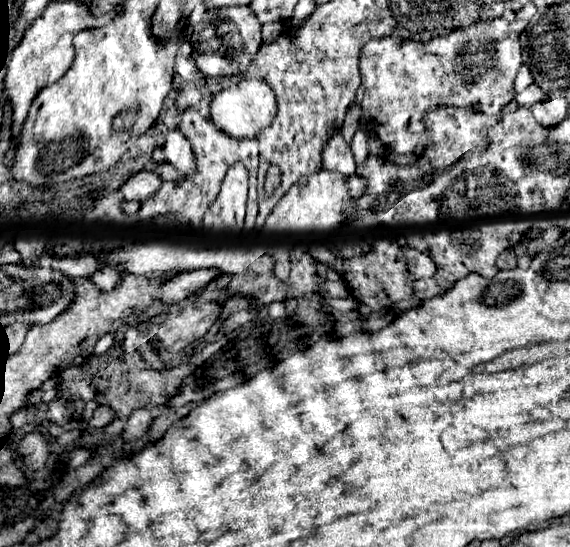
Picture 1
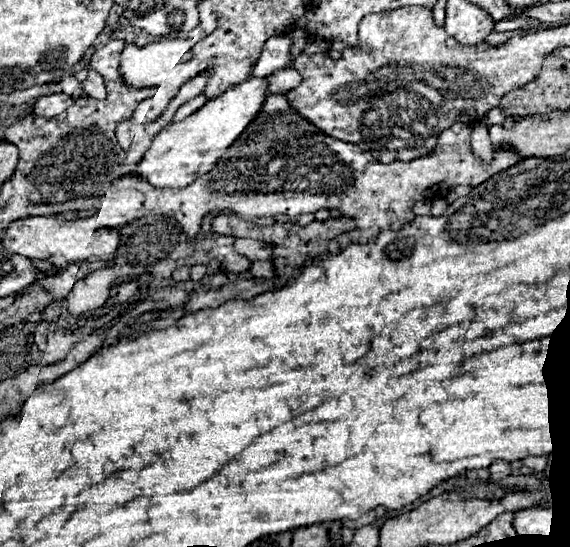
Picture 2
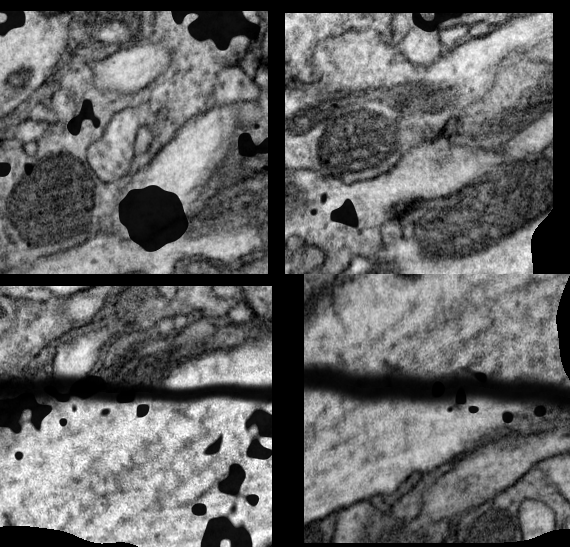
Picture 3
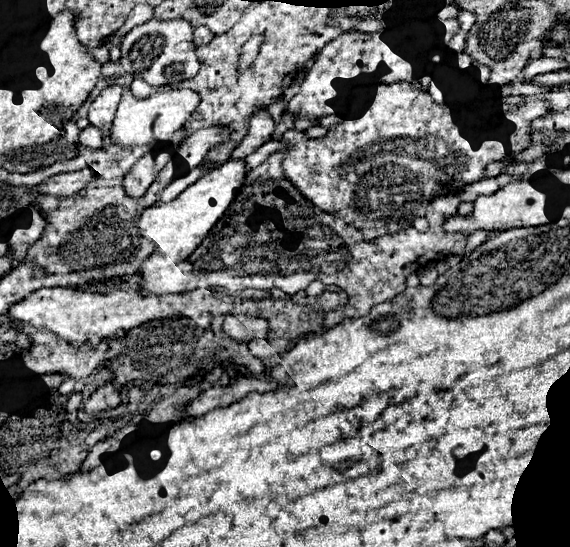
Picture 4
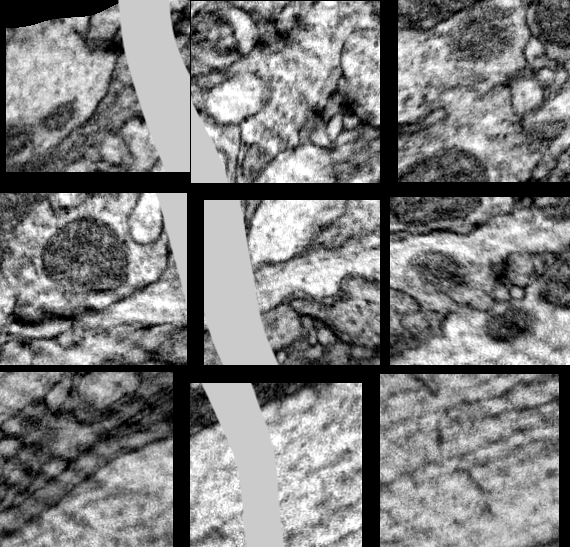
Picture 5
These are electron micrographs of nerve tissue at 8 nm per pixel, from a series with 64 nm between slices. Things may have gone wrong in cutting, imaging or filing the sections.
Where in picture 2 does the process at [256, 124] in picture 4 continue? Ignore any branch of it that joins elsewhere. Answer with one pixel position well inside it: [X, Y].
[275, 57]

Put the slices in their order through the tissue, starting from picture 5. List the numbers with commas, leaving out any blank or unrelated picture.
5, 1, 3, 2, 4

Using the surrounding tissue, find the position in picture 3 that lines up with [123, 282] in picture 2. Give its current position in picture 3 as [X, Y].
[105, 344]

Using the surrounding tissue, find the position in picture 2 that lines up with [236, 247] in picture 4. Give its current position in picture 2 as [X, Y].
[244, 169]

